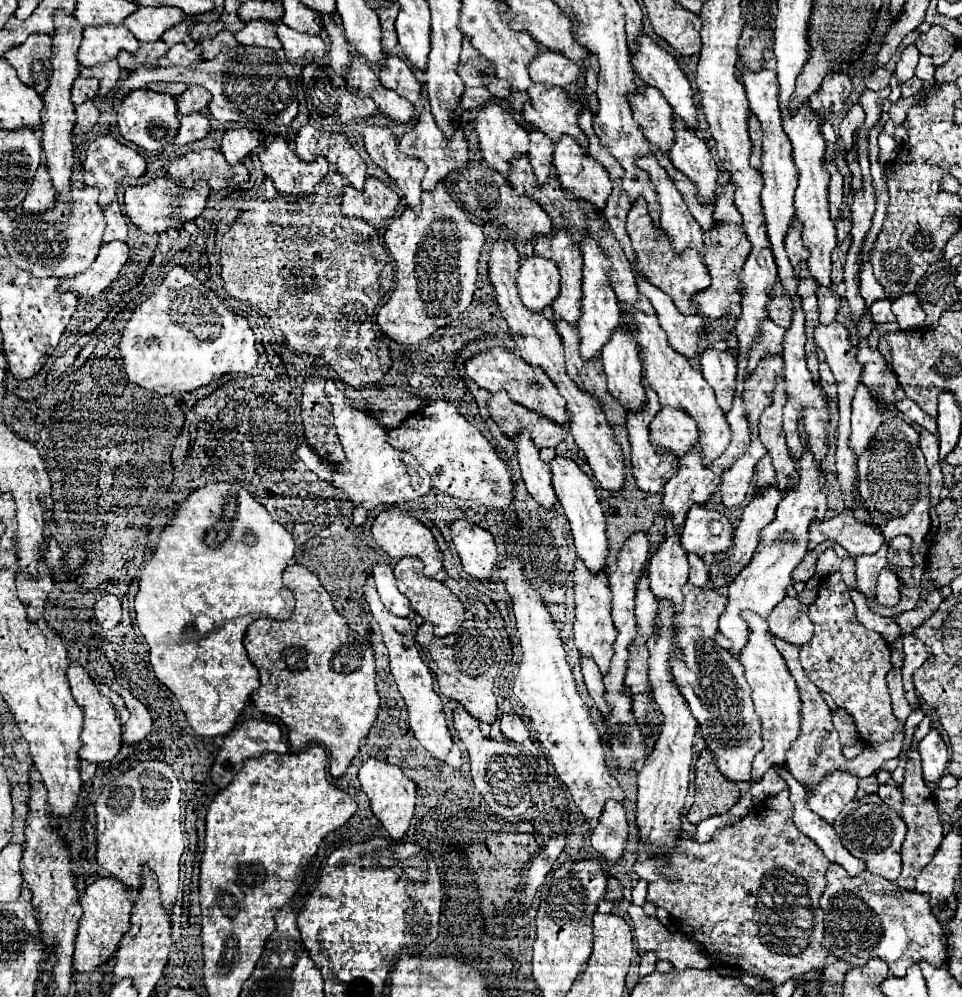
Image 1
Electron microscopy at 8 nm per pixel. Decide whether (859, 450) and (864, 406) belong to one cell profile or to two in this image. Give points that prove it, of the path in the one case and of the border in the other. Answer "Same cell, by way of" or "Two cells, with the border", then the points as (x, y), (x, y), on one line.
Same cell, by way of (863, 428)

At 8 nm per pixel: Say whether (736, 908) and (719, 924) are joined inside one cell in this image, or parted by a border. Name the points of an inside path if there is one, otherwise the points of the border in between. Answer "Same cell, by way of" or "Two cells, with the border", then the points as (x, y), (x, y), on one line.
Same cell, by way of (729, 924)

